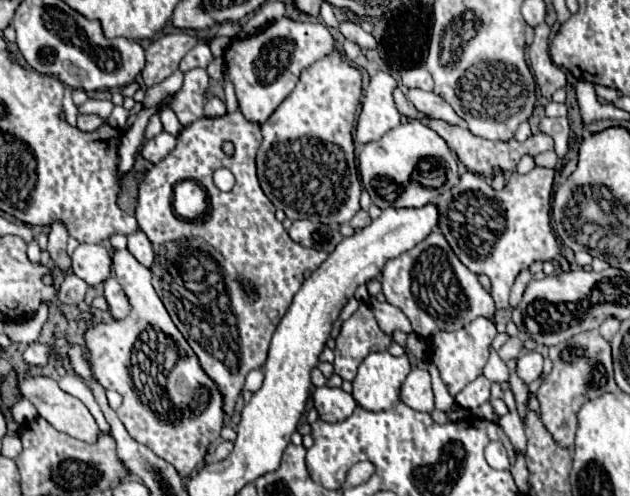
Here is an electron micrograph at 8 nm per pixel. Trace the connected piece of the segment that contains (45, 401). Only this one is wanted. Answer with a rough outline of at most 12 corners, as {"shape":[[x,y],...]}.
{"shape":[[53,378],[19,380],[21,396],[53,428],[83,442],[101,430]]}

